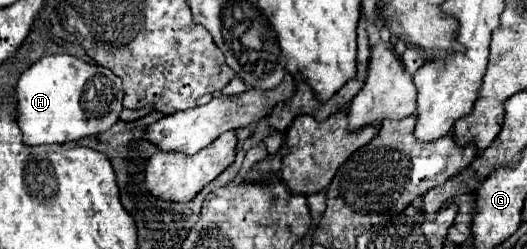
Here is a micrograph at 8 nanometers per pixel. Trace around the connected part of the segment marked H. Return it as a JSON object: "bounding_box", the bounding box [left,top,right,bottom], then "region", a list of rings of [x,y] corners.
{"bounding_box":[16,54,122,146],"region":[[[70,54],[44,56],[18,80],[16,118],[28,146],[76,142],[86,136],[102,134],[114,126],[122,110],[122,98],[122,80],[114,76],[114,72],[82,62]]]}

